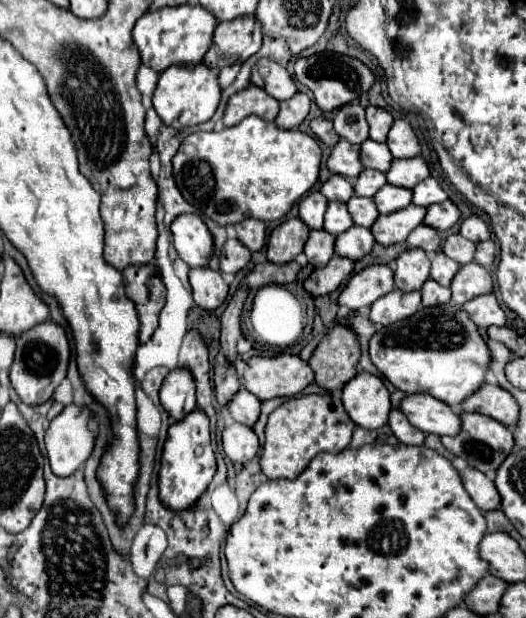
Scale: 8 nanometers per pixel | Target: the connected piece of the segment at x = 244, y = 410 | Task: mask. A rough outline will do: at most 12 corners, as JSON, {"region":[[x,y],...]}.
{"region":[[239,390],[227,412],[235,422],[253,426],[261,402],[247,390]]}

